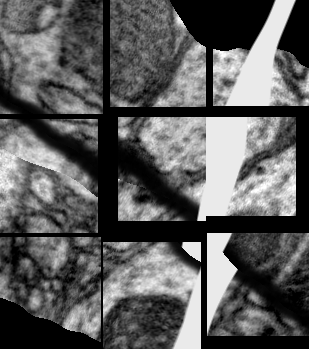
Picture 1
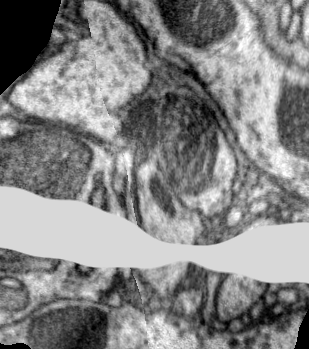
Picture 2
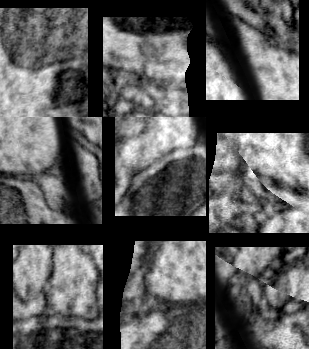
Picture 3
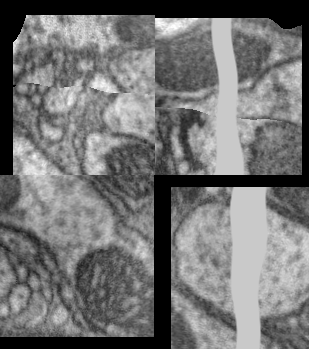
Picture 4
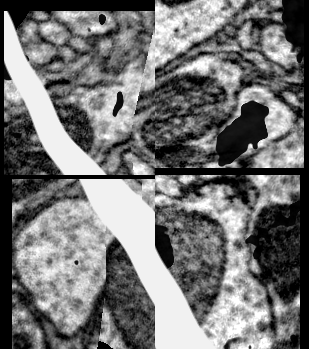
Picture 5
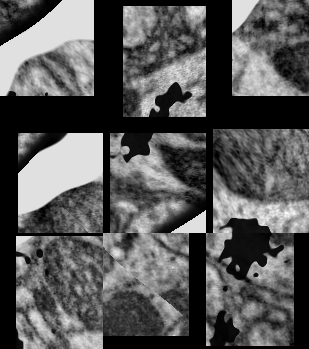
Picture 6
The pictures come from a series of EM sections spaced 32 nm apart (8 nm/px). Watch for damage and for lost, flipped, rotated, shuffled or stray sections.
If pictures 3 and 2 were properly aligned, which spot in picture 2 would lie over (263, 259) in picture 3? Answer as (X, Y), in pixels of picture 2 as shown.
(243, 301)

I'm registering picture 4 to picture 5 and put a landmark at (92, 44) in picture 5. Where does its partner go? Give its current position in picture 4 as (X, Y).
(19, 267)

